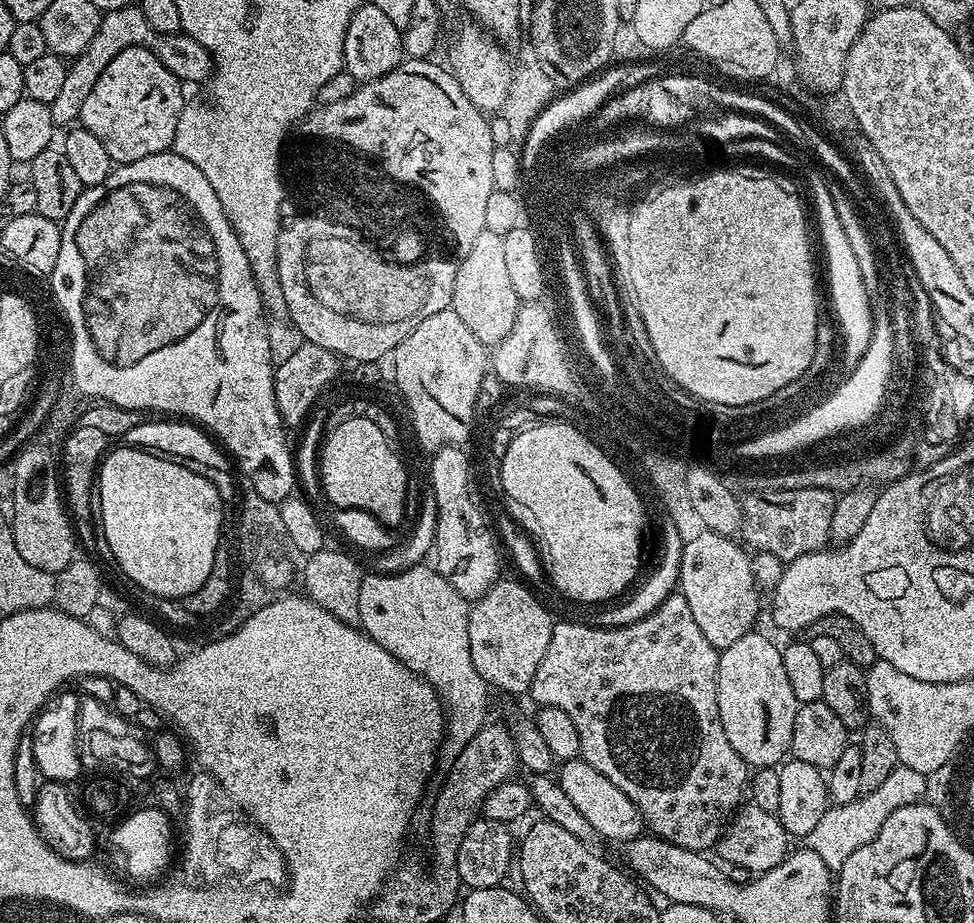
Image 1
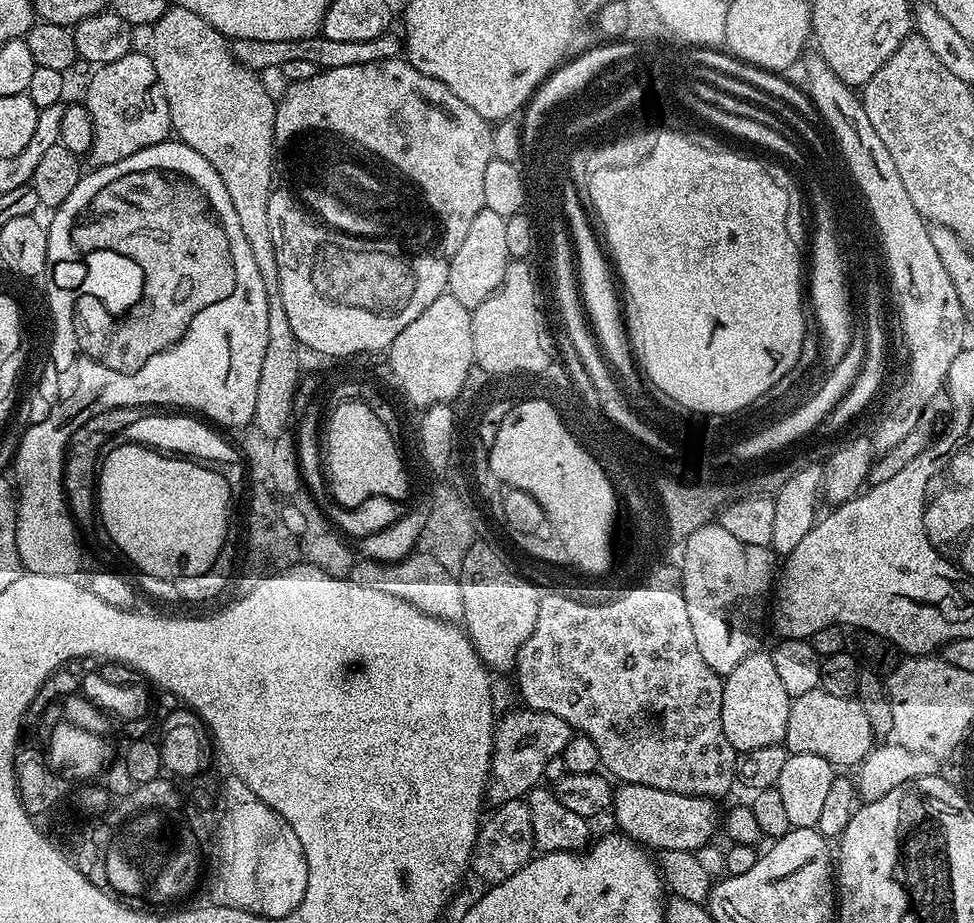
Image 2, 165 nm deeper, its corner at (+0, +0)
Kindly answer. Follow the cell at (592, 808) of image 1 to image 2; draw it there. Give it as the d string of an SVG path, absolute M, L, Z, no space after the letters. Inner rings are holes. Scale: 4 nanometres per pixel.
M621 783L615 789L611 815L616 815L616 824L621 833L629 836L631 840L649 850L682 850L699 853L699 848L704 848L712 840L712 835L718 832L722 824L722 812L716 809L717 801L707 796L687 796L686 794L674 794L666 790L658 790L654 786L642 786L641 784Z

